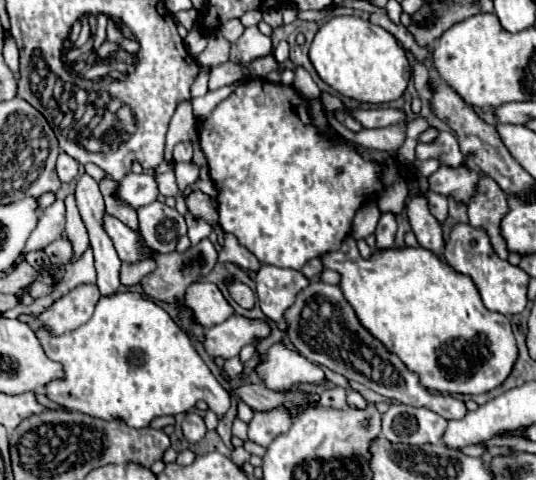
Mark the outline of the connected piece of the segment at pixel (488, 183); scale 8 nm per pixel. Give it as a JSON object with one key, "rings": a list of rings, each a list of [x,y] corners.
{"rings":[[[481,175],[477,191],[467,203],[467,215],[473,227],[487,229],[491,243],[495,247],[495,253],[501,259],[509,257],[507,243],[501,235],[501,221],[507,215],[507,209],[509,205],[507,205],[507,195],[503,193],[503,189],[489,175]]]}

